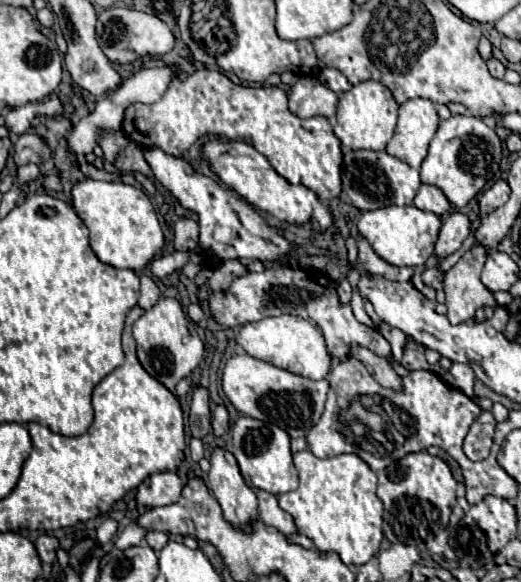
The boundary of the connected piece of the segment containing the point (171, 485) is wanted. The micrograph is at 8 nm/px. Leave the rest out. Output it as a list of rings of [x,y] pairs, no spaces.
[[[157,472],[141,482],[137,490],[137,502],[145,508],[167,506],[179,500],[181,488],[183,484],[179,476],[173,476],[173,472]]]

